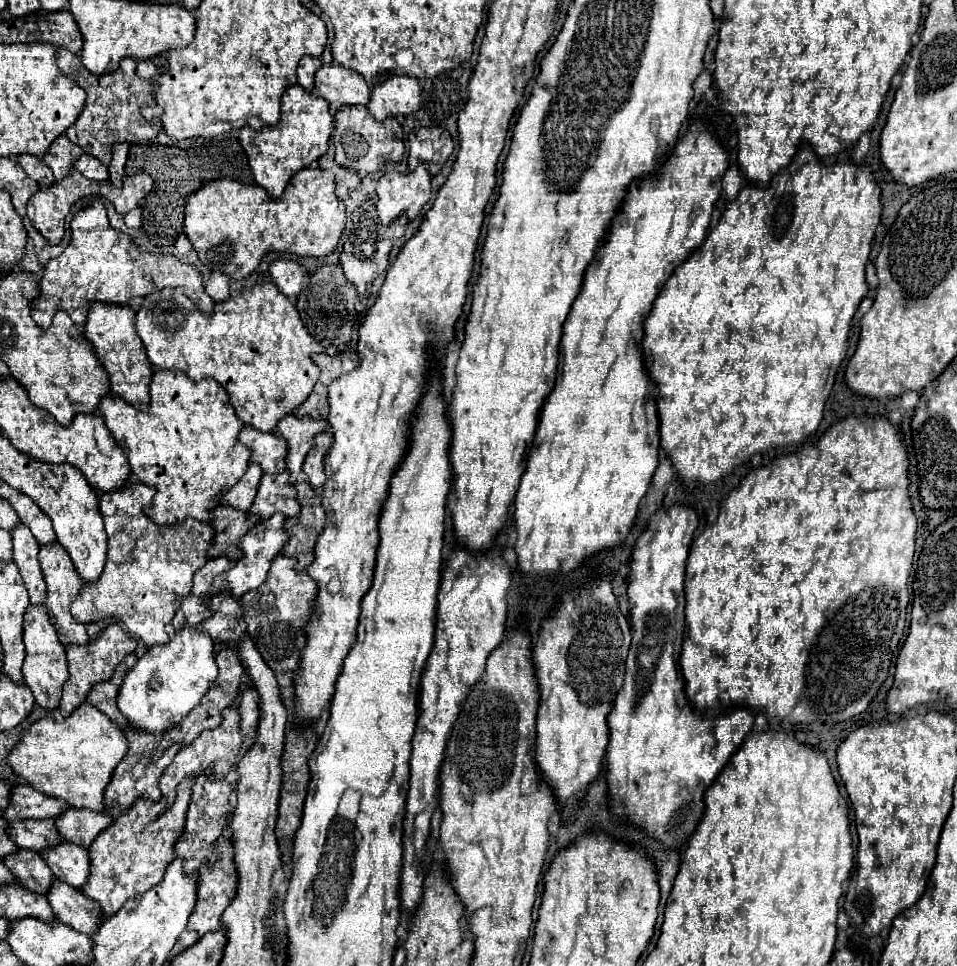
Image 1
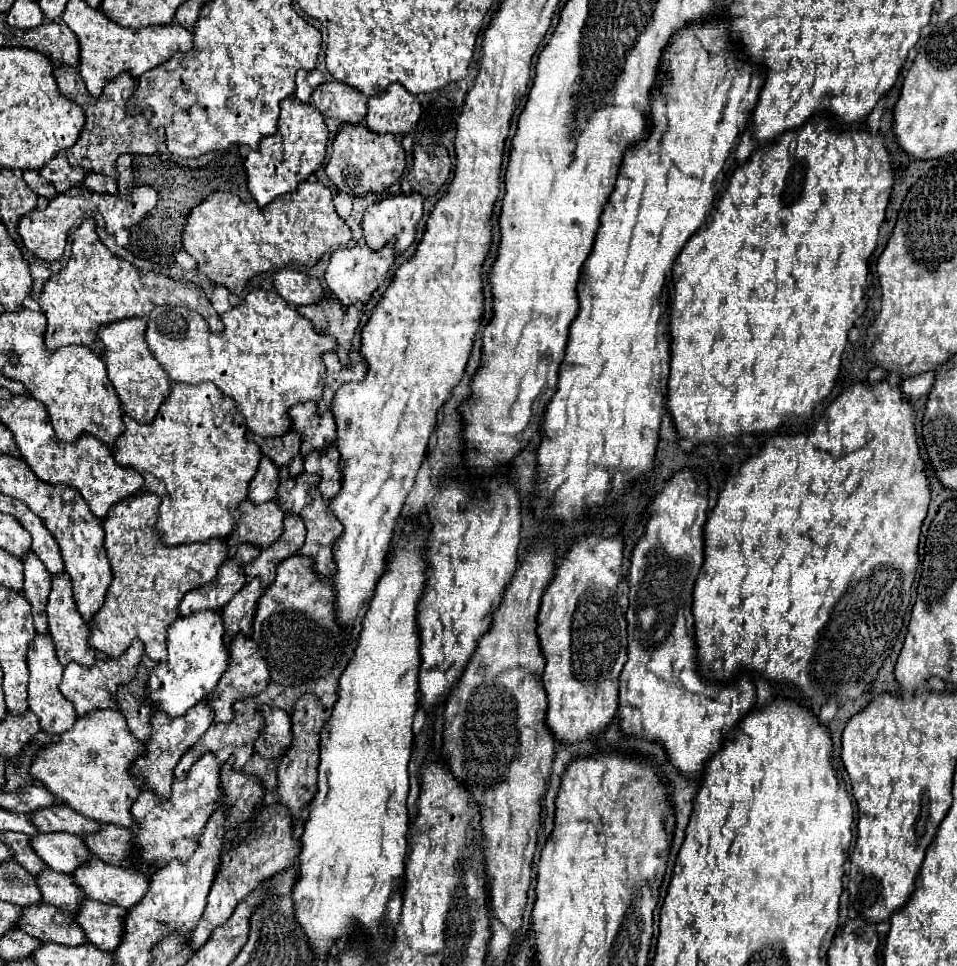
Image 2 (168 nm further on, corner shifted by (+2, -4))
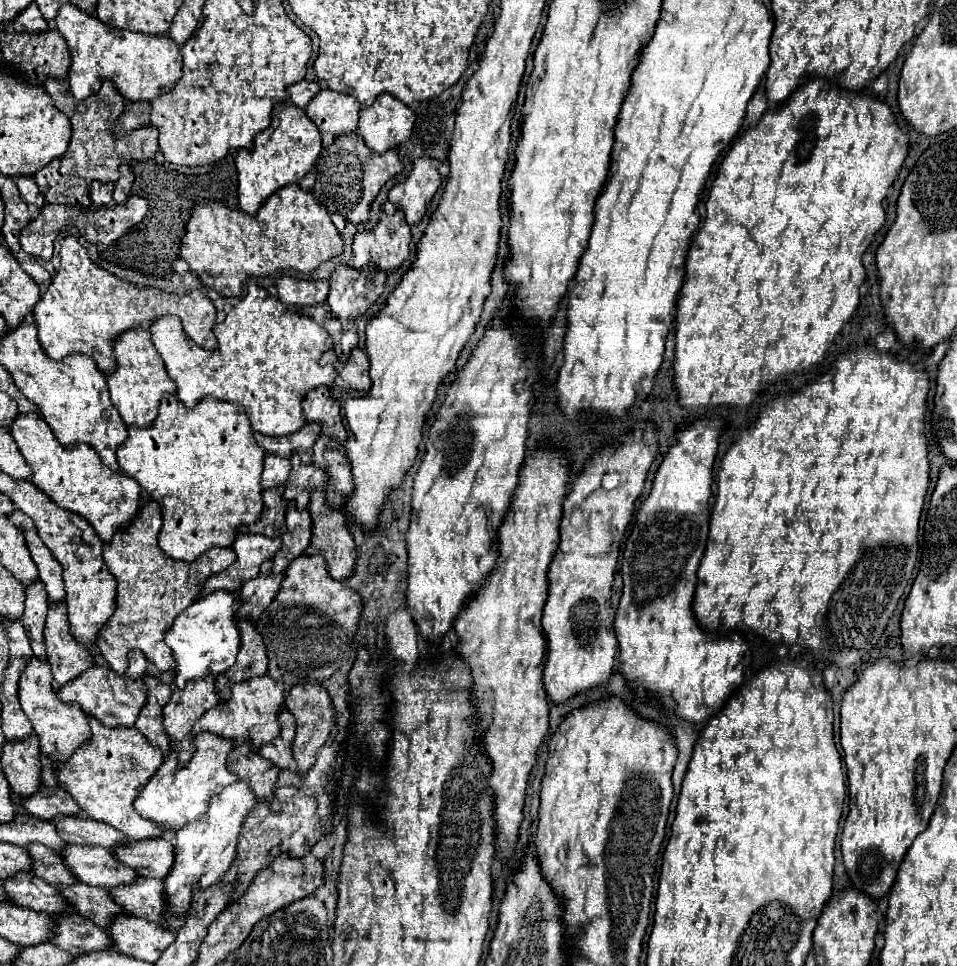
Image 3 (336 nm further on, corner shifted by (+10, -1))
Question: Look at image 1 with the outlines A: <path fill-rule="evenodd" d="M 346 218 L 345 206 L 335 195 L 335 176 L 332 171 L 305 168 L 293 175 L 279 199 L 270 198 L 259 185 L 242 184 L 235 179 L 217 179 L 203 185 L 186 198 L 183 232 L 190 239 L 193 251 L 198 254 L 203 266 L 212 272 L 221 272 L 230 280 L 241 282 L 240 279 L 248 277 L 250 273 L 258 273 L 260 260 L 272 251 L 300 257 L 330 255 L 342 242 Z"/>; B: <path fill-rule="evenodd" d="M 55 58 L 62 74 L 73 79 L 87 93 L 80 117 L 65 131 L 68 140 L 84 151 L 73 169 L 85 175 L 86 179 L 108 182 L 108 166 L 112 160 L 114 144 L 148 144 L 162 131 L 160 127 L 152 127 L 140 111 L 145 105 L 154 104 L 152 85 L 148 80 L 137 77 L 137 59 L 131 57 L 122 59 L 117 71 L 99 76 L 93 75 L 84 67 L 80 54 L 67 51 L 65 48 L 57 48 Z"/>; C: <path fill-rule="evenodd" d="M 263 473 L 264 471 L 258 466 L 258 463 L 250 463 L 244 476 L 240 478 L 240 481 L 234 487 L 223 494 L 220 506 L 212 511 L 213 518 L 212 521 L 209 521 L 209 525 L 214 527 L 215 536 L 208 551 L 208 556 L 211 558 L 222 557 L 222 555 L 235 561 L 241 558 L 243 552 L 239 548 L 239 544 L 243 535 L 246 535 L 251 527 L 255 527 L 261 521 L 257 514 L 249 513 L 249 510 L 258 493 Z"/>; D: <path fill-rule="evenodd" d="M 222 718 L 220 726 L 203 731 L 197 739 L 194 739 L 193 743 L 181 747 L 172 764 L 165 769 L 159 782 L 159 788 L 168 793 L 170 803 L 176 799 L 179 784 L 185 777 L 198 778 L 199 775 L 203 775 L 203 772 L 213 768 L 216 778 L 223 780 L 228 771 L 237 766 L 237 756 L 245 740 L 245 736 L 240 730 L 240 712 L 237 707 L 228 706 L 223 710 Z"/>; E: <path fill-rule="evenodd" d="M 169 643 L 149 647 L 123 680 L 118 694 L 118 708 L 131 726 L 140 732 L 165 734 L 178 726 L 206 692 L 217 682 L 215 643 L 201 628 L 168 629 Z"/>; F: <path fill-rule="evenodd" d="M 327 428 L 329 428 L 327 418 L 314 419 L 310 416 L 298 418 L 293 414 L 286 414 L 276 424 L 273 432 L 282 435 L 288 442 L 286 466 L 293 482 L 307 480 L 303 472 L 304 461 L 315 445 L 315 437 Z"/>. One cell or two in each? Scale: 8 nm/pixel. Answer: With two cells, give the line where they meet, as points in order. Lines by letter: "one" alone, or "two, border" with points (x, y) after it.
A: one
B: two, border (84, 154), (91, 154), (107, 166)
C: two, border (221, 504), (229, 504), (248, 512)
D: one
E: one
F: one

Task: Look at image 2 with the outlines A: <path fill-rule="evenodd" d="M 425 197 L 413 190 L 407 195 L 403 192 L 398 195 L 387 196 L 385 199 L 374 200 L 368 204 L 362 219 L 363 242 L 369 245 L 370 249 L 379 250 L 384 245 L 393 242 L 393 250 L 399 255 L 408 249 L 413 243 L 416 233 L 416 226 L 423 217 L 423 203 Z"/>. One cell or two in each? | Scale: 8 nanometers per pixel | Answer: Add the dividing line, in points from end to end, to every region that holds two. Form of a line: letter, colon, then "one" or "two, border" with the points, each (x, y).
A: one

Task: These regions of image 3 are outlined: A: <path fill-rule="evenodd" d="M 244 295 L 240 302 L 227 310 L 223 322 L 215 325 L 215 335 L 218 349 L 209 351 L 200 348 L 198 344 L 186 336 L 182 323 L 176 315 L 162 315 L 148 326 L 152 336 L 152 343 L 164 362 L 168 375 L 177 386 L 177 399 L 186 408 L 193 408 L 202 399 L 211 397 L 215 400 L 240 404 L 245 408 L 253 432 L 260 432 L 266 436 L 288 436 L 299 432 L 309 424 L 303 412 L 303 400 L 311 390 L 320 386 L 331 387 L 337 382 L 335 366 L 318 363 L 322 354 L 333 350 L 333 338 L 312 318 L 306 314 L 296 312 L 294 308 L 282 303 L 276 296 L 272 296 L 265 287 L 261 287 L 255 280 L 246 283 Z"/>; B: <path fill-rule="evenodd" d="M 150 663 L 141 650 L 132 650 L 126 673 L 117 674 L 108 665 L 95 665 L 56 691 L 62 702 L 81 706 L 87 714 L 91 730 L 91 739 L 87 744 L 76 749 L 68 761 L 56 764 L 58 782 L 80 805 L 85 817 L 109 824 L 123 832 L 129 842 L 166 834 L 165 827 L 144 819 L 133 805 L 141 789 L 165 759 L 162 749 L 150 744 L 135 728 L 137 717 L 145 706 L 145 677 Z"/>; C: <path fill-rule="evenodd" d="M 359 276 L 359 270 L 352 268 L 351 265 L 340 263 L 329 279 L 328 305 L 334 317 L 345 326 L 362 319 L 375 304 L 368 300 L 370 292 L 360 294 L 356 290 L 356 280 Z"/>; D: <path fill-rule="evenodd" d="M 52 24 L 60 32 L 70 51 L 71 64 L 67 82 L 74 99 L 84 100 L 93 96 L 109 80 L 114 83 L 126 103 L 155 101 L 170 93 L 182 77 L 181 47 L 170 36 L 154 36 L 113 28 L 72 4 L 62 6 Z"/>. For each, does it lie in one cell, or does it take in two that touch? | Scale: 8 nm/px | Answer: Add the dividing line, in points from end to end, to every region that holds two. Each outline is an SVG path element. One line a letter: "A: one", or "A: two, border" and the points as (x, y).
A: one
B: two, border (88, 717), (90, 715), (96, 717), (106, 726), (110, 727), (134, 727)
C: one
D: one

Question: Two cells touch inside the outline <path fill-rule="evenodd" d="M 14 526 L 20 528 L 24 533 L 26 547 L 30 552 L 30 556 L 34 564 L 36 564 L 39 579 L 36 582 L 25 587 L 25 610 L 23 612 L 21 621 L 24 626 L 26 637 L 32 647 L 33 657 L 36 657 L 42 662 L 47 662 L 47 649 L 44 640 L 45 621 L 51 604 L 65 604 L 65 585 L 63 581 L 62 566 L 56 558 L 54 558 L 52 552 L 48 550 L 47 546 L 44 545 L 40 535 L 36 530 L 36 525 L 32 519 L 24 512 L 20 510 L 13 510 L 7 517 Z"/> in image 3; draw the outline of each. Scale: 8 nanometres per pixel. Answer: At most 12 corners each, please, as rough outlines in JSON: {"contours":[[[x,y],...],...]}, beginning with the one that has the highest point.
{"contours":[[[17,509],[7,518],[24,533],[49,605],[65,604],[62,566],[32,519]],[[44,584],[25,587],[21,621],[33,657],[47,662]]]}

